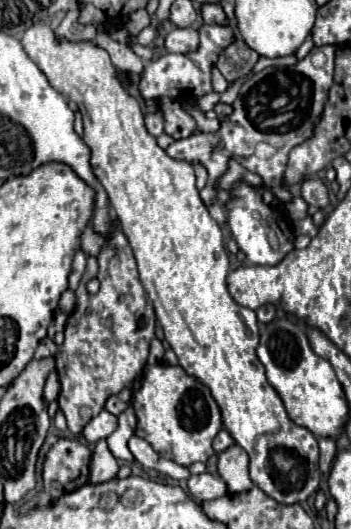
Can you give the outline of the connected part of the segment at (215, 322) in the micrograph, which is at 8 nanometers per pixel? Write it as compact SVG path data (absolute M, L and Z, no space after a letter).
M32 25L24 37L22 45L28 57L44 71L50 85L58 89L66 99L76 101L84 119L84 143L92 151L92 171L100 179L108 193L110 205L120 221L136 263L140 281L154 305L156 317L164 329L164 337L176 353L180 367L200 383L204 383L222 411L224 429L230 431L234 441L250 455L250 479L274 501L294 505L304 503L320 485L318 469L318 441L316 437L300 425L294 425L276 389L268 383L264 367L256 357L258 347L258 319L252 309L240 307L226 289L228 275L228 253L224 237L218 223L210 217L206 205L202 203L194 169L188 161L170 159L164 149L158 147L156 139L148 135L144 127L144 115L134 97L122 87L116 77L116 67L104 49L84 43L56 43L54 33L48 25Z

